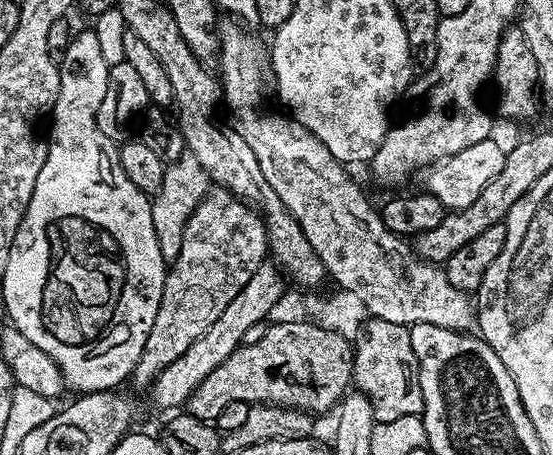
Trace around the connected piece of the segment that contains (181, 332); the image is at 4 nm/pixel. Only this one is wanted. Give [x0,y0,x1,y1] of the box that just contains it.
[131,189,269,387]

